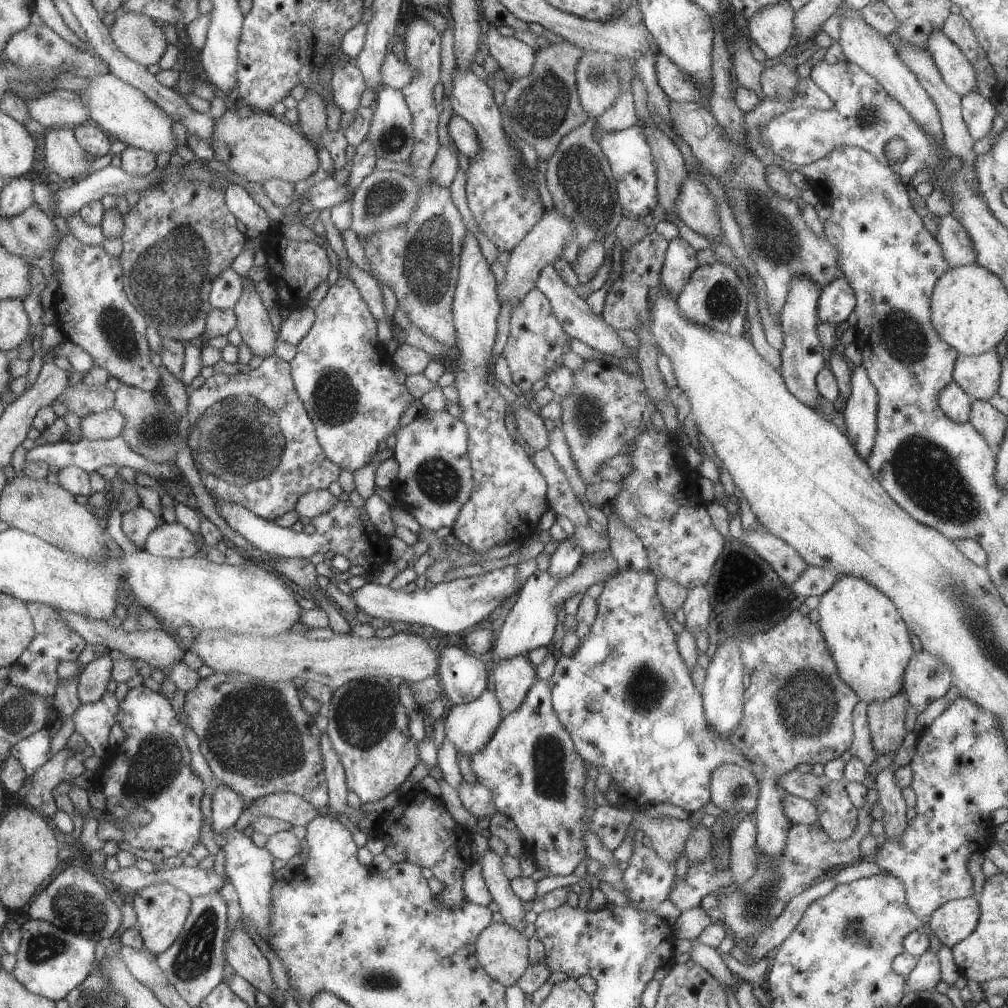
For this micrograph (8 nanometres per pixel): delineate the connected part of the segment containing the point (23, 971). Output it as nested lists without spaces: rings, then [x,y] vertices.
[[[29,919],[21,926],[22,939],[17,951],[17,963],[11,972],[30,992],[62,1000],[70,990],[80,986],[96,964],[98,943],[90,937],[69,933],[40,919]]]

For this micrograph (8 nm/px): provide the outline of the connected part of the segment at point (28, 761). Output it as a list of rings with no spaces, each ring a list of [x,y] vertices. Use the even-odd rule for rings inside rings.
[[[47,724],[39,731],[31,734],[26,740],[20,741],[13,749],[12,756],[16,757],[24,767],[28,777],[31,777],[43,764],[52,757],[51,741]]]

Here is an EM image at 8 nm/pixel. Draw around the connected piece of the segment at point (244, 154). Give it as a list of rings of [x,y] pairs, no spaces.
[[[226,109],[220,118],[214,120],[209,144],[215,152],[215,158],[222,160],[234,174],[247,178],[250,182],[262,184],[265,179],[282,179],[296,184],[314,174],[321,166],[317,150],[304,138],[299,129],[273,112],[256,111],[250,117],[242,118],[236,109]]]

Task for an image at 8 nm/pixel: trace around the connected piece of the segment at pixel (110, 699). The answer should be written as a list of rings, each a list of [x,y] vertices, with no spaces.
[[[106,691],[100,700],[83,703],[71,716],[75,730],[82,734],[95,750],[95,755],[106,760],[111,744],[109,734],[117,722],[119,702],[114,694]]]

